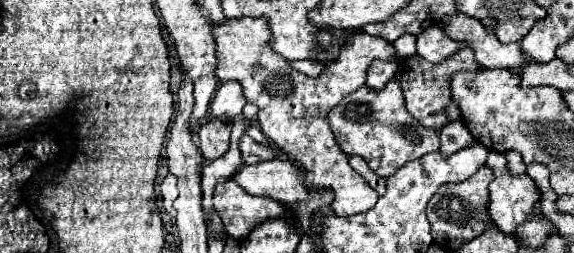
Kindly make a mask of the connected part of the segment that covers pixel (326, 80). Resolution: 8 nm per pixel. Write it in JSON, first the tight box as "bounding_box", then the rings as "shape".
{"bounding_box":[212,18,398,216],"shape":[[[242,18],[242,20],[226,20],[224,24],[214,26],[212,30],[216,42],[216,78],[220,82],[238,80],[242,84],[244,96],[250,104],[260,108],[258,122],[266,138],[270,138],[280,150],[298,160],[306,172],[312,174],[314,190],[332,190],[332,210],[336,216],[354,216],[374,208],[378,194],[368,186],[368,182],[350,168],[348,156],[338,148],[326,114],[334,108],[346,94],[358,90],[366,82],[366,70],[374,60],[394,62],[398,60],[396,48],[392,42],[370,36],[366,32],[350,34],[342,48],[340,56],[326,64],[322,76],[310,78],[306,74],[296,72],[280,54],[270,48],[270,30],[268,20],[262,18]]]}

